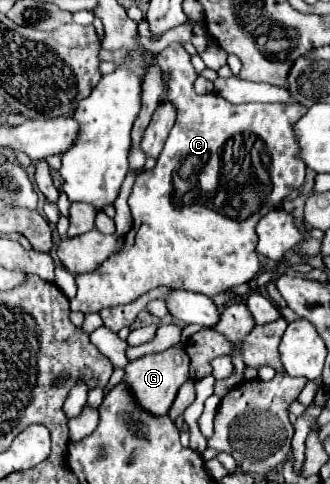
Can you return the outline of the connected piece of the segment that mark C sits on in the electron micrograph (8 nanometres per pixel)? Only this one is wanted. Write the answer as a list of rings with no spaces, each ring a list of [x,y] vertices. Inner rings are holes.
[[[172,44],[162,50],[158,54],[158,66],[164,72],[170,72],[168,98],[178,108],[176,124],[170,130],[170,136],[158,156],[158,164],[136,178],[128,198],[134,226],[124,238],[122,252],[110,256],[98,270],[76,276],[78,294],[70,300],[72,312],[78,310],[88,314],[100,312],[102,308],[128,304],[156,286],[172,286],[214,296],[232,286],[248,284],[260,272],[256,254],[258,236],[254,232],[258,220],[266,212],[274,210],[290,192],[298,190],[304,182],[306,164],[298,160],[294,124],[308,112],[306,106],[258,102],[236,106],[216,92],[198,96],[192,88],[196,70],[190,62],[190,54],[182,48],[182,44]]]

